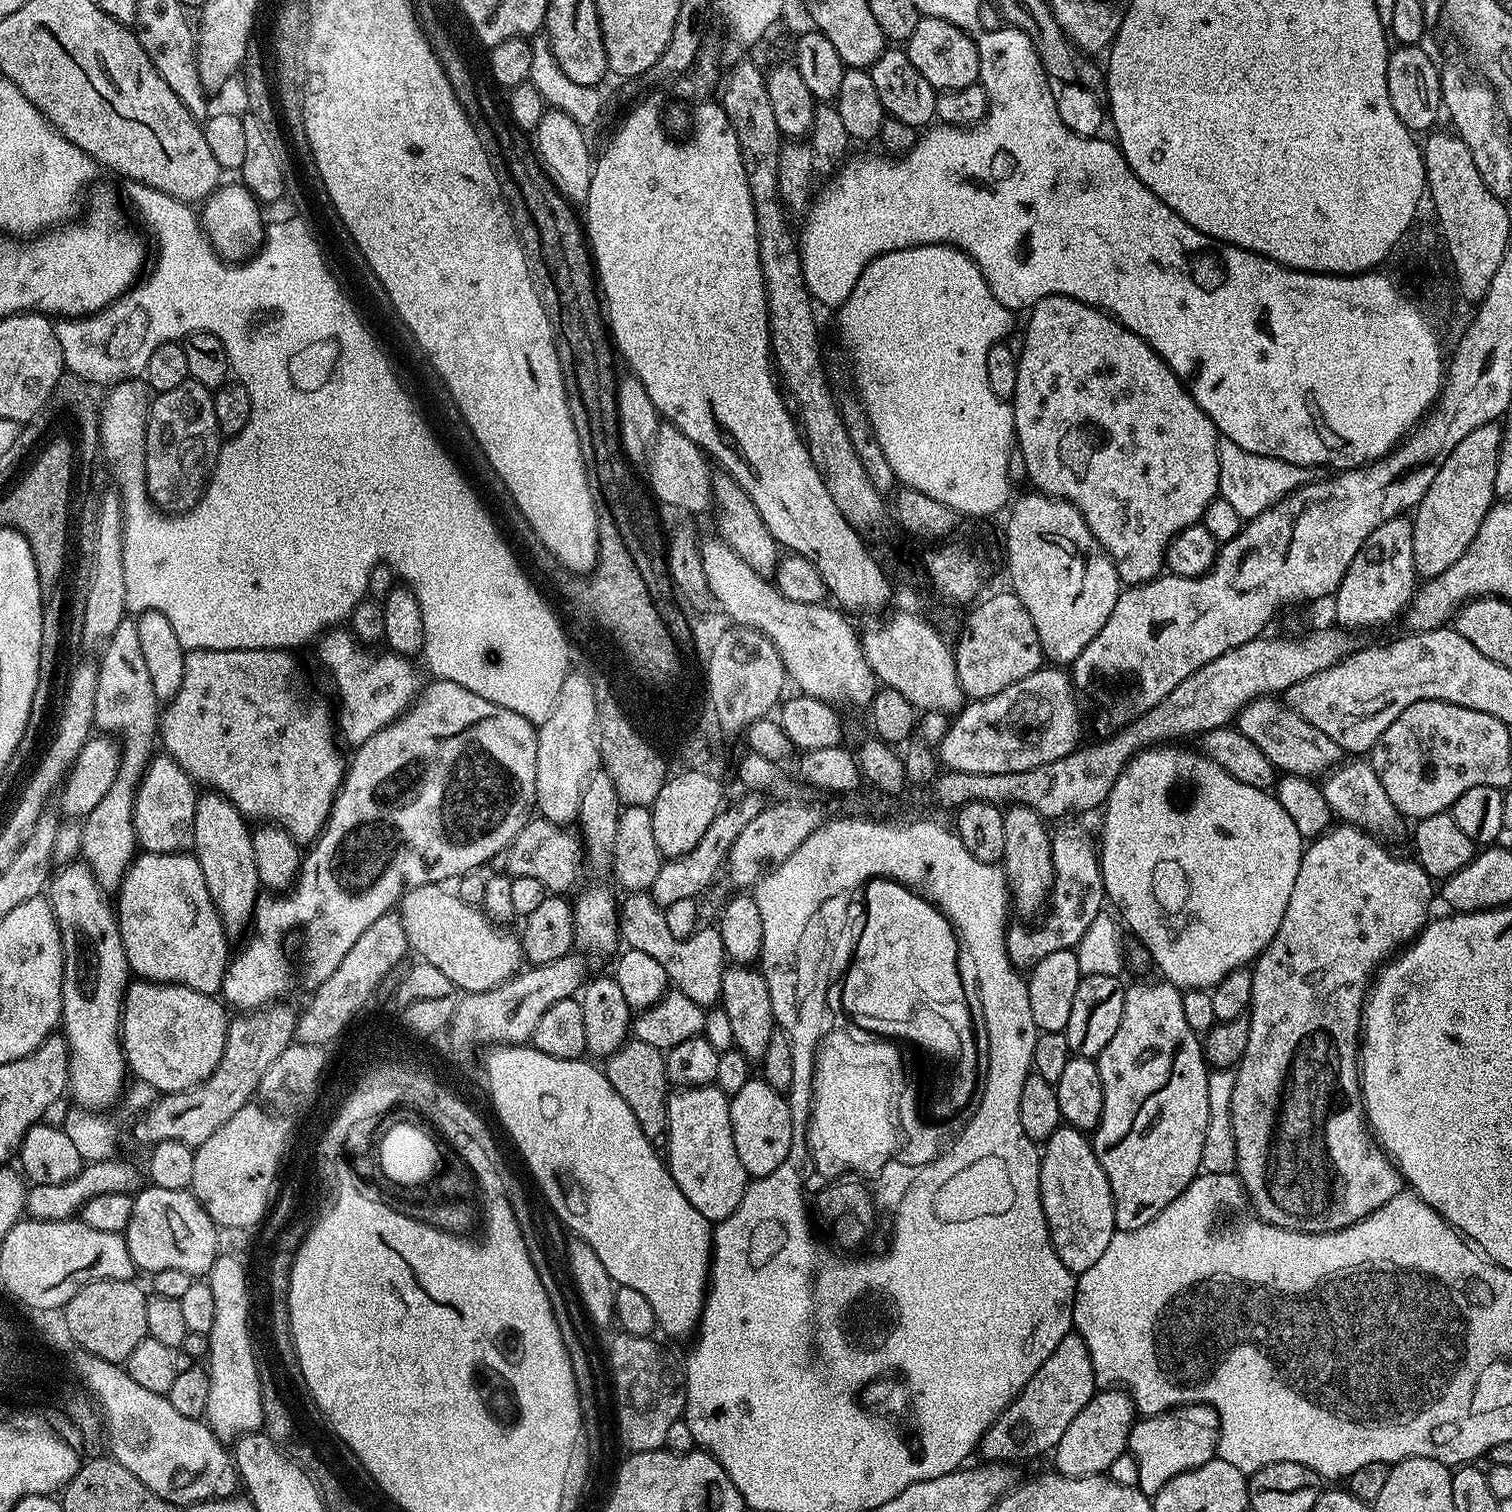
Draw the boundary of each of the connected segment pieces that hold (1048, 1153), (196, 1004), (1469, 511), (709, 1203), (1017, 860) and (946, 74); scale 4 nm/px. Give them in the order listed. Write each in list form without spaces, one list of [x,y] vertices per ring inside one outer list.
[[[1061,1126],[1054,1130],[1054,1134],[1050,1134],[1048,1140],[1043,1141],[1040,1154],[1040,1201],[1052,1245],[1058,1258],[1062,1258],[1062,1266],[1066,1266],[1066,1270],[1073,1274],[1090,1270],[1090,1266],[1102,1258],[1106,1246],[1110,1246],[1110,1238],[1118,1229],[1114,1222],[1114,1198],[1106,1170],[1102,1170],[1098,1162],[1093,1141],[1077,1128]]]
[[[137,979],[128,985],[121,1005],[120,1039],[129,1071],[137,1079],[150,1083],[157,1093],[184,1092],[201,1084],[213,1074],[225,1050],[230,1023],[227,1007],[211,993],[196,991],[184,984],[162,984]]]
[[[1499,423],[1478,426],[1478,430],[1466,434],[1466,438],[1450,450],[1450,458],[1442,462],[1442,470],[1438,470],[1434,482],[1430,482],[1430,490],[1426,490],[1412,520],[1414,562],[1421,577],[1431,578],[1442,574],[1442,570],[1450,570],[1450,566],[1466,554],[1466,546],[1474,542],[1482,518],[1486,518],[1497,499],[1494,478],[1498,470],[1501,435]]]
[[[715,1083],[680,1086],[675,1090],[669,1091],[668,1094],[668,1134],[666,1137],[666,1145],[668,1144],[668,1156],[666,1152],[668,1172],[674,1178],[678,1190],[682,1190],[682,1194],[686,1194],[686,1202],[690,1202],[690,1206],[694,1206],[694,1210],[698,1210],[698,1214],[702,1214],[702,1218],[706,1218],[710,1222],[719,1222],[730,1218],[730,1214],[734,1214],[734,1210],[738,1210],[738,1206],[742,1202],[742,1194],[747,1190],[750,1183],[750,1177],[746,1174],[742,1161],[738,1158],[738,1150],[734,1150],[734,1134],[730,1130],[729,1099],[729,1093],[723,1088],[717,1088]]]
[[[1013,804],[1003,809],[1006,829],[1006,850],[1002,867],[1008,882],[1011,903],[1024,916],[1032,916],[1050,900],[1052,886],[1052,838],[1045,817],[1039,816],[1030,806]]]
[[[921,16],[914,34],[906,41],[906,51],[910,62],[914,62],[918,74],[930,82],[930,86],[940,92],[957,92],[977,83],[980,78],[980,55],[976,41],[958,24],[951,24],[942,18]]]

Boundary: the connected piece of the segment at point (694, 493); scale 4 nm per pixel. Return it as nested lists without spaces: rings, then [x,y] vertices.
[[[671,426],[661,427],[654,445],[654,451],[647,457],[650,492],[661,505],[681,508],[684,512],[704,512],[713,507],[713,470],[708,469],[710,460],[686,434]]]

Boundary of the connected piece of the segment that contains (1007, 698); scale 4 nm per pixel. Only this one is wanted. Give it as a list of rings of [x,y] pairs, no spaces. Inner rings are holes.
[[[1041,666],[1034,674],[1014,682],[1014,686],[1006,686],[998,694],[994,694],[985,700],[972,700],[965,703],[959,712],[951,717],[945,737],[938,745],[938,760],[941,765],[949,772],[965,772],[966,774],[1014,774],[1015,772],[1025,772],[1034,770],[1034,766],[1046,766],[1058,758],[1066,758],[1071,752],[1077,751],[1080,740],[1080,708],[1076,705],[1078,701],[1077,693],[1067,671],[1061,670],[1056,666]]]

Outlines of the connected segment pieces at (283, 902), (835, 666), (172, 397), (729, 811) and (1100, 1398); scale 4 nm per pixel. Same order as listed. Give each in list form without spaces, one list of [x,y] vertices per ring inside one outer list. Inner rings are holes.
[[[433,679],[432,684],[425,683],[422,693],[413,700],[412,706],[404,711],[404,715],[392,724],[387,724],[378,734],[374,734],[365,744],[355,749],[356,758],[347,765],[344,782],[340,785],[340,792],[332,802],[332,809],[328,815],[328,821],[324,824],[320,835],[314,843],[303,853],[300,870],[296,873],[295,881],[287,894],[261,894],[256,898],[256,911],[252,913],[250,932],[254,935],[249,938],[248,945],[240,953],[231,957],[230,963],[224,974],[224,986],[222,996],[225,1001],[236,1010],[259,1010],[267,1005],[275,1004],[288,992],[292,984],[292,976],[288,973],[288,956],[284,953],[284,939],[295,928],[304,928],[304,936],[308,941],[304,944],[304,956],[308,959],[308,968],[316,975],[317,981],[330,978],[338,966],[342,966],[342,958],[350,954],[350,946],[358,942],[362,930],[378,922],[382,914],[393,911],[399,905],[401,898],[409,888],[417,888],[423,884],[443,885],[444,880],[455,881],[468,872],[483,869],[505,846],[510,843],[522,830],[522,826],[528,823],[534,812],[536,803],[535,788],[535,762],[538,754],[536,745],[537,725],[531,724],[522,714],[514,714],[514,710],[506,710],[470,690],[466,686],[458,686],[458,682]]]
[[[719,538],[704,540],[700,549],[711,597],[720,602],[735,625],[763,632],[772,641],[782,658],[787,677],[799,687],[797,689],[803,695],[838,706],[852,704],[865,707],[871,703],[878,691],[878,681],[861,648],[859,633],[848,622],[849,617],[843,611],[825,603],[790,602],[776,588],[775,583],[754,572],[732,547]]]
[[[189,378],[174,390],[155,393],[147,405],[144,438],[144,473],[148,499],[165,514],[193,508],[204,494],[220,453],[222,433],[214,414],[212,392]]]
[[[748,792],[737,804],[729,803],[716,815],[714,822],[710,822],[710,830],[706,830],[702,842],[698,842],[698,846],[694,846],[694,850],[675,858],[665,859],[658,870],[658,878],[654,878],[650,889],[653,899],[659,905],[666,906],[670,902],[678,902],[682,898],[696,900],[699,892],[707,893],[709,891],[707,888],[711,886],[716,871],[719,868],[721,871],[725,867],[730,846],[734,846],[734,838],[738,838],[738,834],[742,834],[742,826],[747,826],[750,818],[759,814],[762,807],[760,800],[762,800],[761,793]]]
[[[1119,1387],[1097,1391],[1082,1410],[1078,1410],[1078,1418],[1066,1426],[1066,1434],[1062,1434],[1056,1443],[1055,1471],[1061,1476],[1070,1478],[1086,1478],[1107,1473],[1110,1462],[1118,1458],[1127,1449],[1128,1435],[1138,1413],[1132,1397]]]

